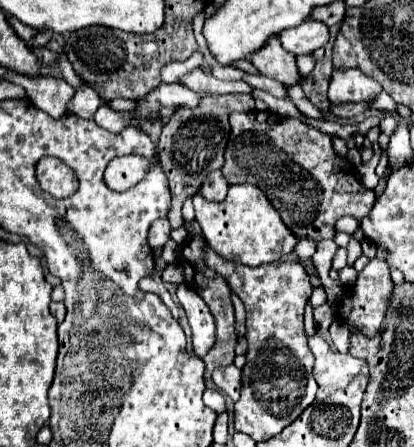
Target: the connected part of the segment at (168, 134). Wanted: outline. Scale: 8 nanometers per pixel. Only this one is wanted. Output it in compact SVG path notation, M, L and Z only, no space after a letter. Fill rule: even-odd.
M204 95L194 109L178 109L172 119L164 125L162 135L158 139L158 157L160 165L168 177L170 193L172 193L172 207L166 215L172 227L180 227L184 223L182 219L182 203L186 197L194 195L206 175L210 171L216 171L224 165L224 151L230 139L230 113L240 111L248 113L254 109L252 95ZM224 105L224 111L222 111Z

